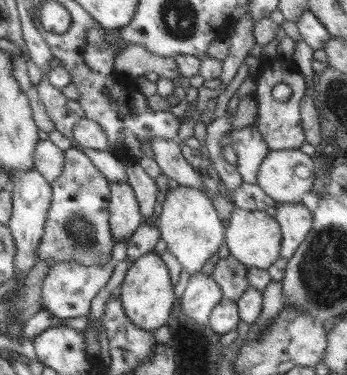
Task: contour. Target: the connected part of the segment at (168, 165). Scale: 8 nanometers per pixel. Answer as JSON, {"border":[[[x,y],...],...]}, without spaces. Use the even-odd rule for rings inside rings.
{"border":[[[155,138],[151,143],[153,158],[160,166],[162,174],[167,178],[173,178],[179,185],[199,189],[206,185],[208,179],[205,173],[197,173],[194,167],[185,161],[181,155],[181,146],[177,140],[161,140]]]}

